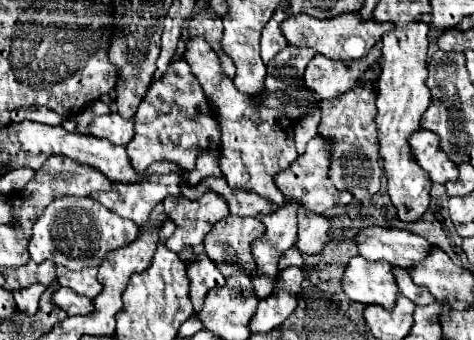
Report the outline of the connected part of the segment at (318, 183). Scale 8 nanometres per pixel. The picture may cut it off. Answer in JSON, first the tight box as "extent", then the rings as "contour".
{"extent":[276,136,352,214],"contour":[[[316,136],[308,142],[306,152],[302,156],[298,156],[290,168],[286,168],[282,174],[278,174],[276,178],[276,186],[294,200],[302,200],[302,204],[306,204],[308,212],[314,214],[322,214],[324,210],[336,206],[336,204],[350,204],[352,202],[352,194],[346,190],[338,190],[336,186],[332,186],[332,180],[328,176],[330,170],[330,162],[332,162],[332,152],[330,152],[330,142],[324,136]]]}

